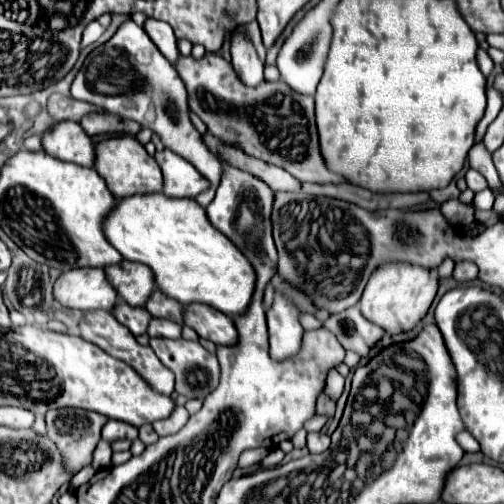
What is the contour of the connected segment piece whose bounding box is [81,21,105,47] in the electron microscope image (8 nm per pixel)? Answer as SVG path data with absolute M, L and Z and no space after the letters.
M91 21L87 27L85 27L85 31L83 31L83 47L85 45L89 45L89 43L93 43L93 41L97 41L101 35L105 33L105 27L99 23L99 21Z

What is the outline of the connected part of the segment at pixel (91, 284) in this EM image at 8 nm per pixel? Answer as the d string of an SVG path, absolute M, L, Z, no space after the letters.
M91 269L85 271L67 271L63 273L53 287L59 303L79 311L105 309L113 311L117 305L117 291L109 283L105 271Z

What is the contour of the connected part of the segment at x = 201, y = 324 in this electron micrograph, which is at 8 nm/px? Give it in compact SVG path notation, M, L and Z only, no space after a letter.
M185 307L185 325L193 327L199 337L215 345L233 347L239 343L235 321L221 311L213 311L213 307Z

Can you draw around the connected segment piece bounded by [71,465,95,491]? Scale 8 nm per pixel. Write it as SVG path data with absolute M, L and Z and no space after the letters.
M85 465L85 467L83 467L83 469L81 469L73 479L71 479L71 489L75 491L75 489L77 489L77 487L81 487L83 483L87 483L93 475L95 475L95 469L93 469L91 465Z

